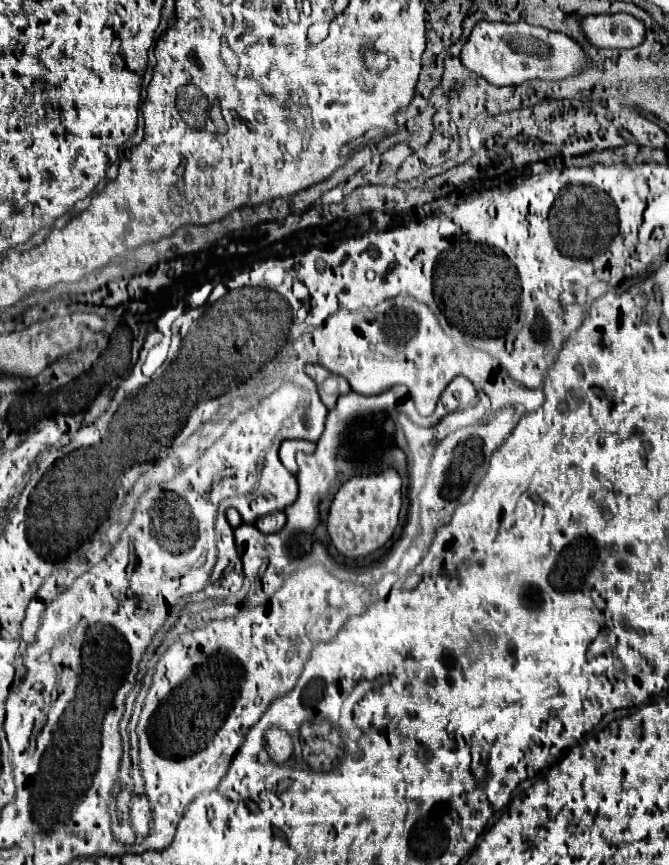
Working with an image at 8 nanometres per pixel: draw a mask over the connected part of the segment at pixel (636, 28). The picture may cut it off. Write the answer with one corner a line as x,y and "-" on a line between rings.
592,14
580,20
584,38
594,48
634,48
644,40
644,24
630,14

